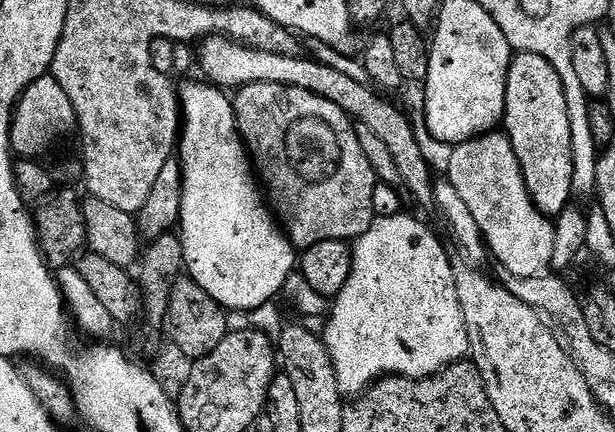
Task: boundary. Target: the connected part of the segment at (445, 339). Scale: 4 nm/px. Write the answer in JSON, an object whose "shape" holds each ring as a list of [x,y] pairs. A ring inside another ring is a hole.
{"shape":[[[407,213],[374,218],[367,233],[360,235],[352,248],[351,277],[347,277],[347,285],[343,285],[336,299],[332,300],[328,315],[302,316],[299,321],[307,332],[323,336],[335,365],[335,377],[342,396],[360,396],[387,375],[431,379],[470,354],[467,325],[455,289],[453,259],[445,252],[440,237],[427,224],[412,219]]]}

